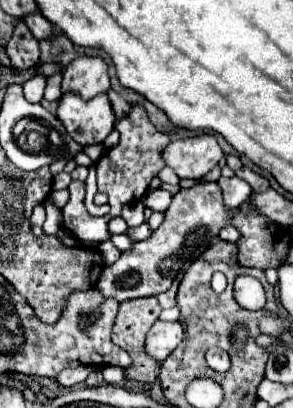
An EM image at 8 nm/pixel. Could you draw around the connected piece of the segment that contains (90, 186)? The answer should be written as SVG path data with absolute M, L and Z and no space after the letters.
M90 167L90 175L85 181L84 203L86 209L92 215L106 215L110 211L110 207L108 205L100 205L100 207L94 205L94 193L96 193L96 171L94 171L94 167Z

